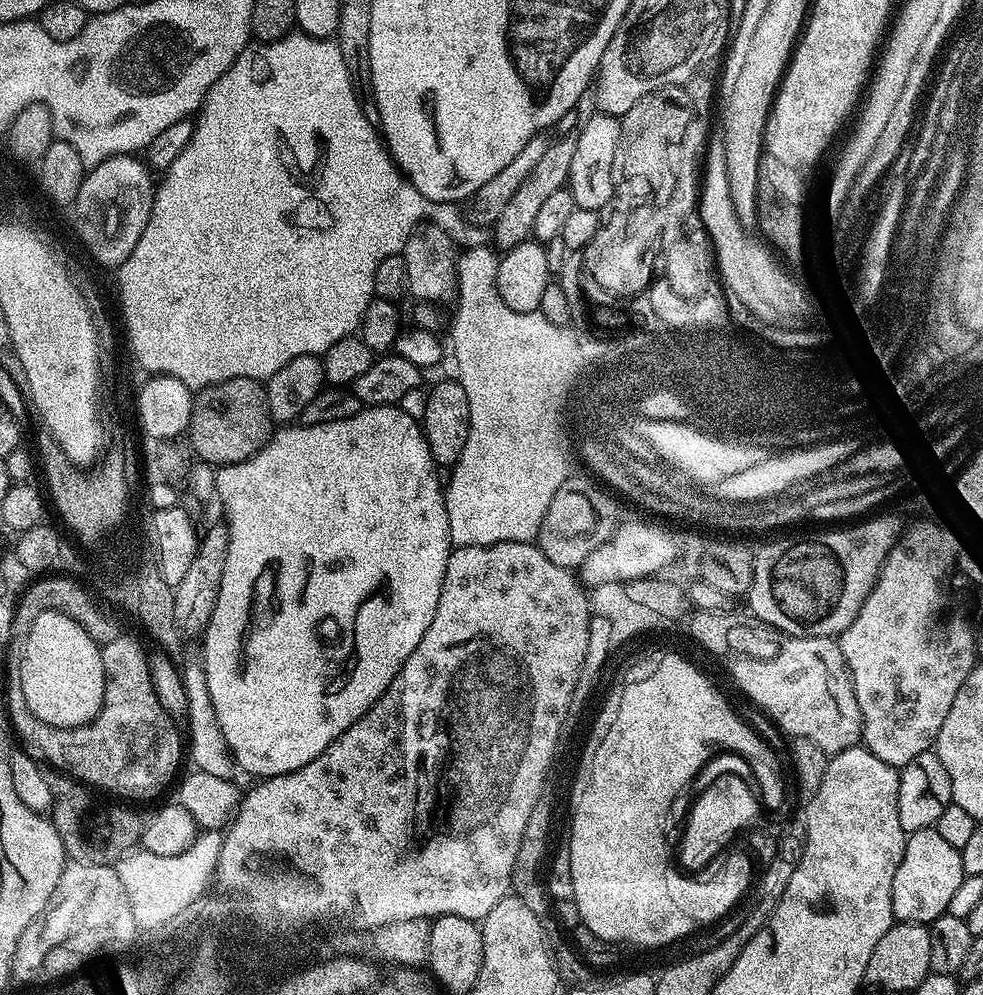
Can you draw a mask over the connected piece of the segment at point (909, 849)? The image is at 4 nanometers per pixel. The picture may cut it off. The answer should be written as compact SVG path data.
M935 826L907 833L902 862L894 874L892 914L905 924L930 925L945 915L958 886L964 881L964 867L960 849L943 841Z

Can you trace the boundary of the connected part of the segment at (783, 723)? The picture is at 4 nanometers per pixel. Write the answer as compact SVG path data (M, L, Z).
M798 636L781 643L768 660L733 659L732 680L789 737L810 738L823 752L835 754L857 747L862 740L856 696L837 660L829 637Z

